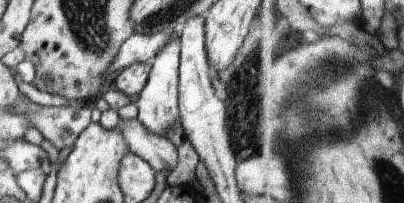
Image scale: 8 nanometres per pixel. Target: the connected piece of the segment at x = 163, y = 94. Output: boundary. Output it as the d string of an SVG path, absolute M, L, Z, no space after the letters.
M172 31L172 36L168 40L168 44L155 54L152 60L152 68L148 75L148 82L142 88L142 92L133 99L138 106L138 122L142 126L146 126L152 134L164 136L167 138L168 132L175 124L181 123L180 108L178 100L178 83L179 83L179 56L181 53L181 46L179 41L179 31Z

